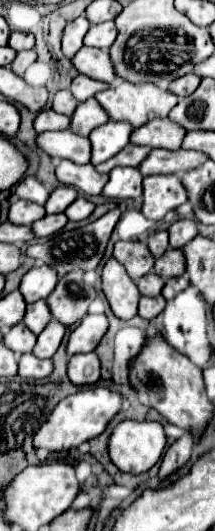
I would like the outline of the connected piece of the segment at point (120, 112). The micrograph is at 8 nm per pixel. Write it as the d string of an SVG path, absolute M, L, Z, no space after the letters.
M123 80L113 88L97 92L95 100L107 110L111 120L123 120L137 128L153 118L167 118L179 98L155 84L131 84Z

